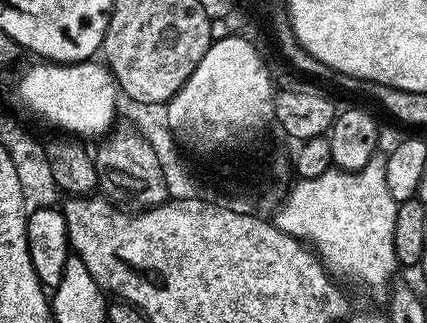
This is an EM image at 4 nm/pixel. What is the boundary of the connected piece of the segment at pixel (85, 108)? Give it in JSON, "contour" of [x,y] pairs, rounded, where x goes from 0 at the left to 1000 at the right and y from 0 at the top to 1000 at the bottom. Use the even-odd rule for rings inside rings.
{"contour":[[[87,189],[87,198],[52,238],[40,282],[49,291],[52,313],[91,365],[108,368],[119,390],[145,393],[171,418],[244,421],[267,390],[262,381],[274,356],[279,272],[274,248],[265,241],[244,192]],[[246,402],[251,406],[244,412]]]}

